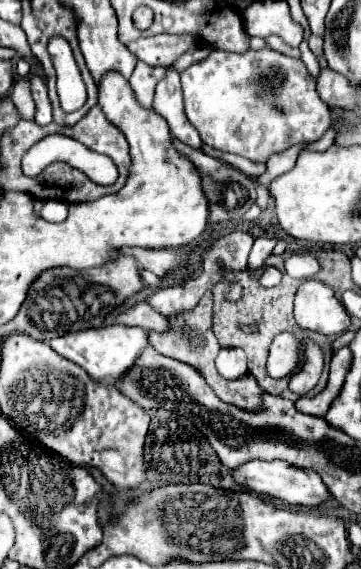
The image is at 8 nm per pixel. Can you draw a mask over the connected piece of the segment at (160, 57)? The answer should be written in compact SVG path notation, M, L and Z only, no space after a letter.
M154 35L140 37L138 41L128 43L128 49L146 65L172 65L182 53L196 45L194 37L170 37L170 35Z

